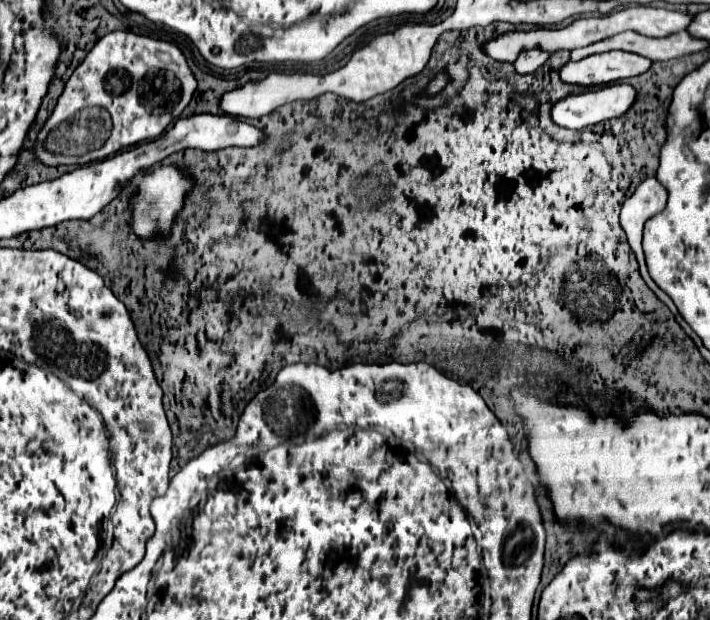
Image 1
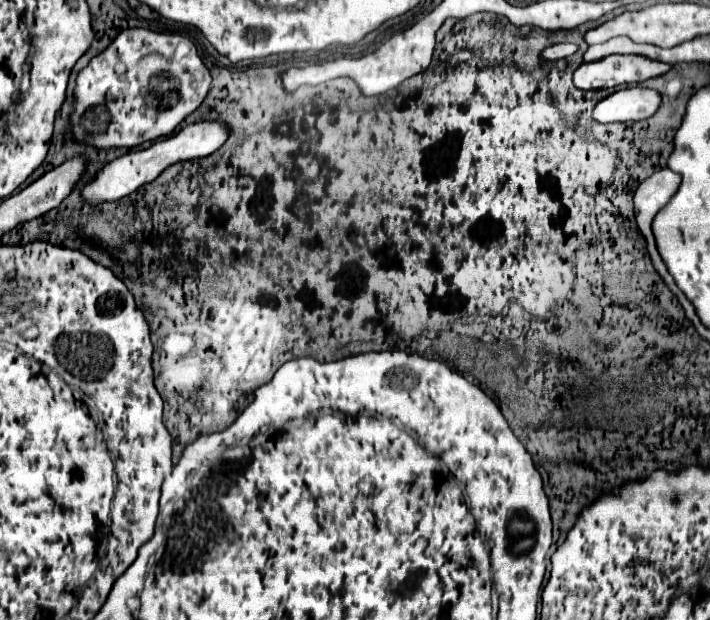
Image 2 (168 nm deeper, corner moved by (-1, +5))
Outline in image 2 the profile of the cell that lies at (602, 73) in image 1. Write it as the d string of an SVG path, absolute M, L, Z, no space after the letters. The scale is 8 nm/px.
M610 55L602 61L580 65L574 71L574 85L578 89L612 89L616 85L638 85L668 71L668 63L640 55Z

